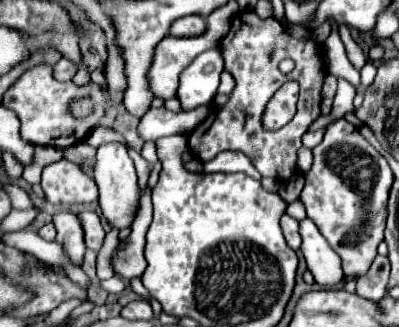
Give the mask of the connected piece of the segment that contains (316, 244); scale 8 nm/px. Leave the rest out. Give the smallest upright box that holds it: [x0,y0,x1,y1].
[301,218,345,288]

